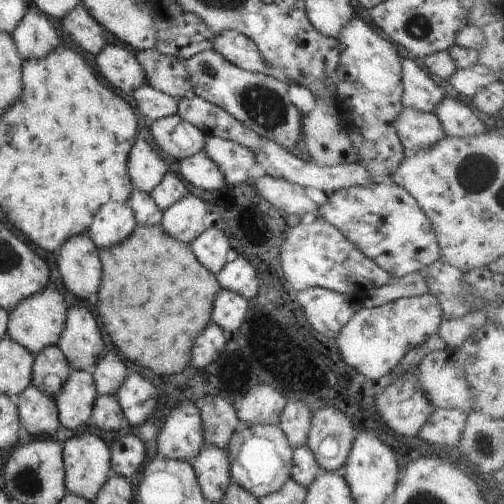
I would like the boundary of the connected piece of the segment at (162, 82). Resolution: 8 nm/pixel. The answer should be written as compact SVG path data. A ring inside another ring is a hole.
M155 48L139 50L136 57L145 72L147 84L152 88L176 100L195 95L187 81L189 74L185 60L162 54Z

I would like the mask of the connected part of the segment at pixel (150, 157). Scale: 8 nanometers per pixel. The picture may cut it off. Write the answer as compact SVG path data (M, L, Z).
M140 138L135 140L127 164L127 171L134 188L150 194L162 182L168 170L166 162L146 140Z

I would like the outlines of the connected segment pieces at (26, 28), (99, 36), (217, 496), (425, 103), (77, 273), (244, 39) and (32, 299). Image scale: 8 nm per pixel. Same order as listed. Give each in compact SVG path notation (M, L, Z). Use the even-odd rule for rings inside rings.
M28 9L22 17L11 37L16 52L23 62L37 61L47 57L62 46L56 26L50 22L50 18L46 18L44 13L40 14L32 9Z
M80 4L61 18L62 30L74 46L97 55L107 44L105 28Z
M204 445L198 456L189 460L197 476L202 494L210 503L219 503L225 490L234 480L231 478L226 450Z
M401 58L404 107L425 113L434 113L446 96L445 90L436 85L427 70L422 70L416 61Z
M76 236L66 240L56 254L60 278L66 290L78 300L86 300L100 288L102 266L96 252L90 238Z
M223 30L215 35L213 49L237 67L253 73L269 74L270 68L262 60L254 41L238 31Z
M44 289L29 296L9 312L7 324L9 338L36 356L42 349L58 344L60 335L64 330L68 309L60 292Z

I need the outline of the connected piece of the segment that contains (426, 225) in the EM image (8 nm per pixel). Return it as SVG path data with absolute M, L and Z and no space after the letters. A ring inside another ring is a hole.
M392 181L346 187L325 195L319 216L371 258L395 280L438 261L441 254L435 230L415 198Z

